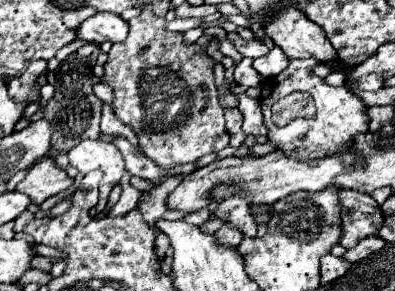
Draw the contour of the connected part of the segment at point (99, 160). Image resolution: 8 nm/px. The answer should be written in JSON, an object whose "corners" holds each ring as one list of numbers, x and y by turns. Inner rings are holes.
{"corners":[[81,140,69,152,69,162,83,174,95,168,103,170,103,178,99,186,99,204,97,204,97,210,103,212,109,200,109,192,113,190,113,186,121,182,121,176,125,172,125,162,117,146,103,140]]}

